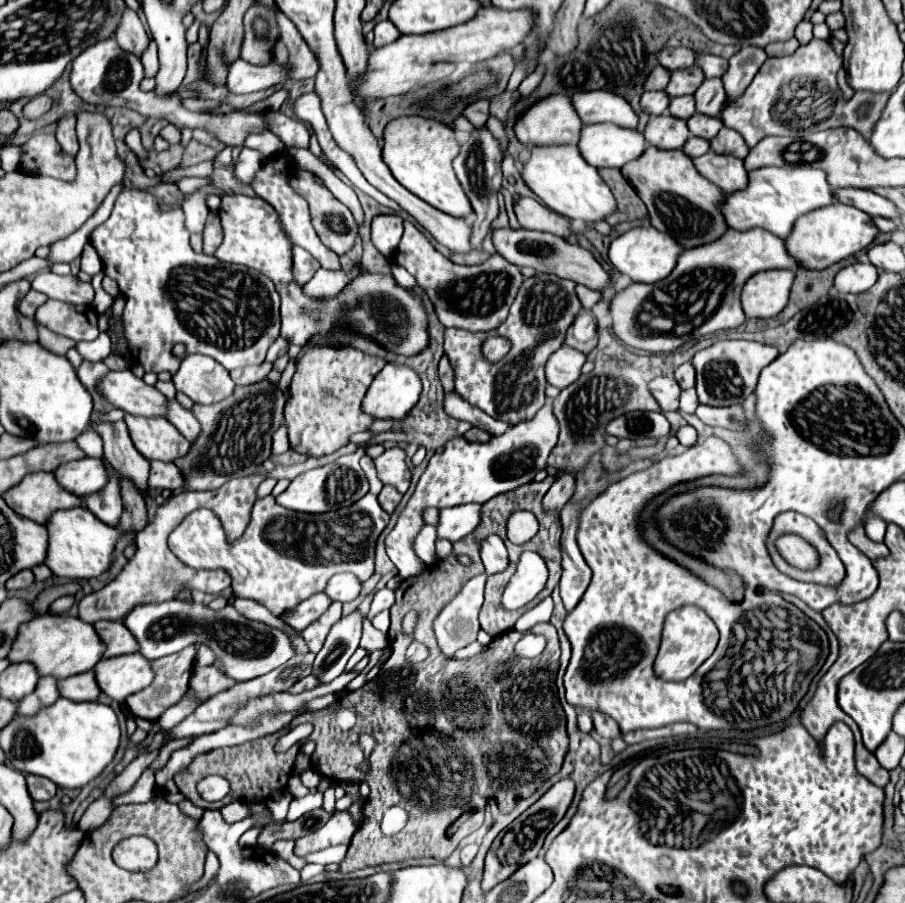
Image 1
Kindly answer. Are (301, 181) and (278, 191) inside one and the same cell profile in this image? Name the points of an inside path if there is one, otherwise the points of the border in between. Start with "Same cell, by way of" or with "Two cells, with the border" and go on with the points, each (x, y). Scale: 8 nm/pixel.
Two cells, with the border (295, 167), (291, 169), (291, 177), (288, 178), (288, 184), (297, 195), (303, 196), (303, 199), (308, 203), (311, 220)

